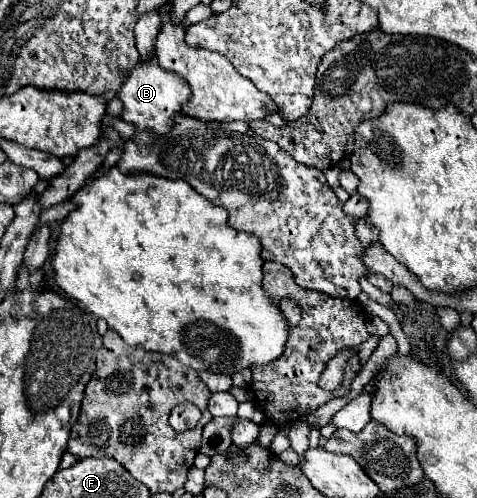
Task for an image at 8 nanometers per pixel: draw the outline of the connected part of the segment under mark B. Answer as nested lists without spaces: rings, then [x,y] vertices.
[[[142,62],[142,64],[136,64],[124,76],[122,86],[116,96],[124,104],[122,120],[134,124],[140,130],[154,130],[156,134],[166,134],[166,132],[170,132],[172,116],[180,112],[180,106],[184,102],[188,102],[190,88],[180,74],[166,70],[156,62]]]

